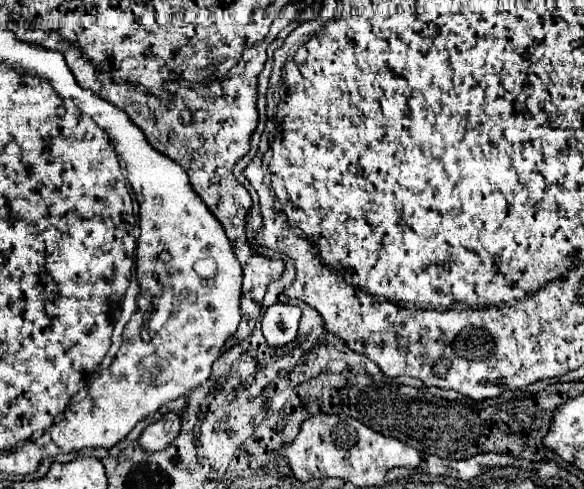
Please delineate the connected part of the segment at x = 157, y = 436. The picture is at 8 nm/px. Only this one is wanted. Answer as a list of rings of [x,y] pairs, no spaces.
[[[176,412],[166,414],[162,420],[150,424],[138,438],[140,448],[146,454],[154,454],[158,450],[166,450],[180,434],[180,416]]]

